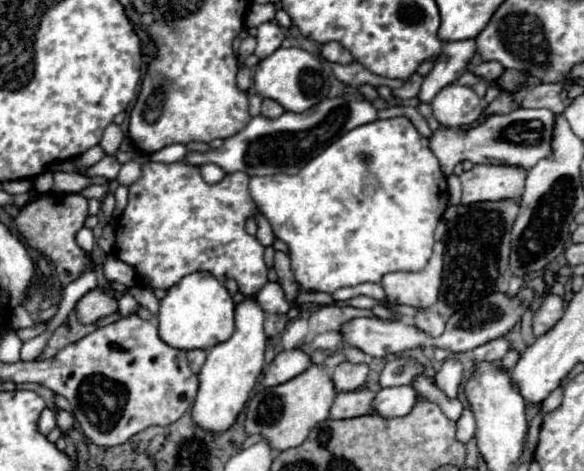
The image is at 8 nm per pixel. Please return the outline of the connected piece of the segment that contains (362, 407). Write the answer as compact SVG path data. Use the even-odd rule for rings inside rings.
M370 390L340 392L336 396L336 402L330 408L330 418L346 420L346 418L364 416L364 414L372 412L372 398L374 398L374 392L370 392Z

